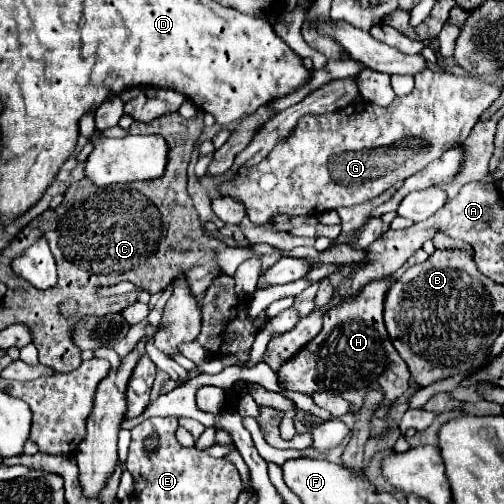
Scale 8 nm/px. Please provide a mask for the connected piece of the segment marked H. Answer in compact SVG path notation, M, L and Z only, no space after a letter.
M392 278L374 280L360 288L352 300L342 300L336 308L330 308L322 316L322 330L314 340L310 340L292 360L286 360L276 372L278 384L284 390L302 392L312 396L316 392L328 392L332 396L342 396L352 406L360 408L364 404L364 394L378 390L384 394L382 406L394 404L410 384L410 372L384 328L384 296L392 286Z

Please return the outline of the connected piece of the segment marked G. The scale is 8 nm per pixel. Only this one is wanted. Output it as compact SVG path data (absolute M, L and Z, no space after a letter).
M428 68L416 76L414 90L406 96L396 98L388 108L380 108L368 102L356 102L330 114L302 116L286 142L276 144L276 148L260 164L252 168L240 168L234 180L220 186L220 192L244 202L250 222L258 226L270 224L272 216L276 214L318 216L328 210L372 200L384 190L402 184L408 176L426 168L448 148L456 146L458 142L462 144L478 122L480 114L490 108L498 96L500 84L482 84L476 78L434 72Z

